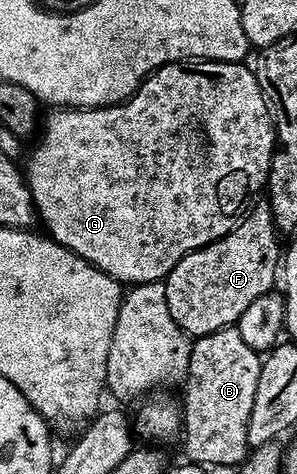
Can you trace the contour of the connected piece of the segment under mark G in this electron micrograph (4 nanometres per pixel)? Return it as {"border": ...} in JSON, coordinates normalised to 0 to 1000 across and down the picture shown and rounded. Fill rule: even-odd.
{"border":[[[603,127],[596,135],[542,135],[475,169],[465,190],[434,211],[370,219],[360,228],[209,228],[145,247],[131,272],[135,297],[91,323],[74,346],[81,382],[108,411],[131,470],[152,473],[158,496],[192,515],[222,519],[330,570],[370,578],[418,603],[519,599],[549,593],[613,542],[747,502],[808,466],[842,424],[892,403],[902,361],[916,348],[916,316],[929,310],[929,272],[916,238],[869,181],[859,150],[832,133],[764,135],[744,127]]]}

